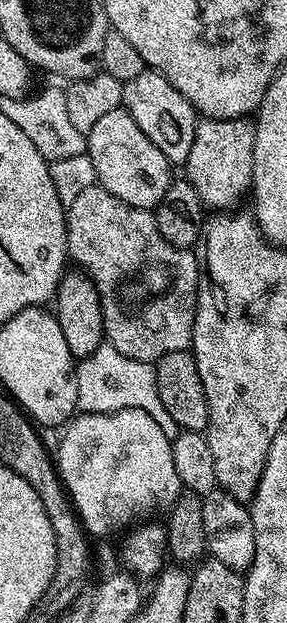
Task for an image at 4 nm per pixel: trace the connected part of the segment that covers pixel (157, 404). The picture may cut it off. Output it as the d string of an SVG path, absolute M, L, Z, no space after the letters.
M104 344L89 357L82 359L75 368L77 384L77 407L85 414L108 414L121 408L141 408L161 424L161 432L169 439L175 439L181 428L169 412L165 412L165 404L161 404L161 396L157 392L155 367L150 362L138 362Z

